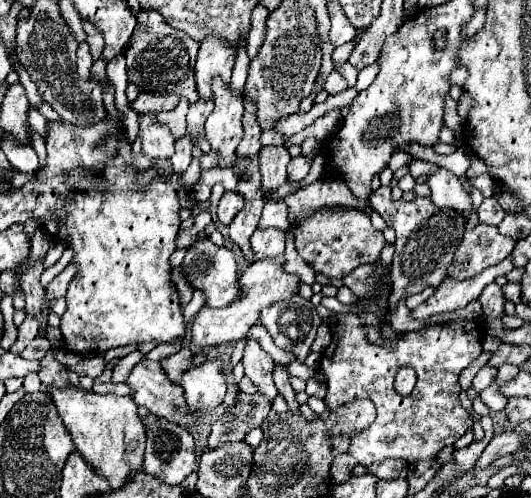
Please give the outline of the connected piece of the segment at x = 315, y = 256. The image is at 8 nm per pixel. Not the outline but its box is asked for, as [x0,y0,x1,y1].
[294,207,386,279]

